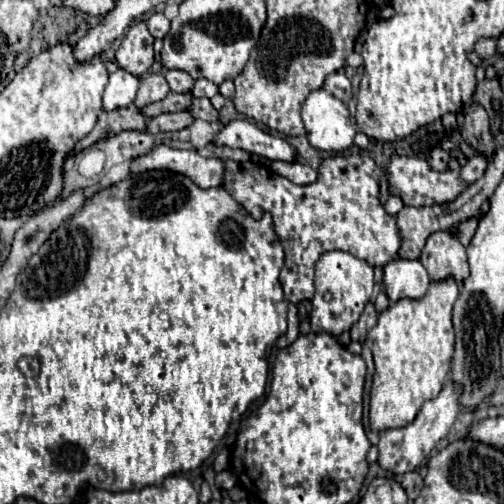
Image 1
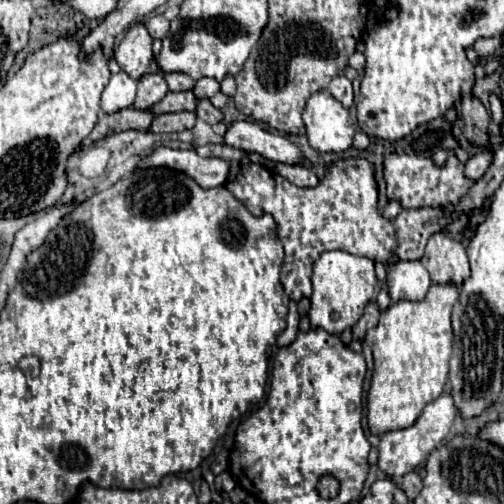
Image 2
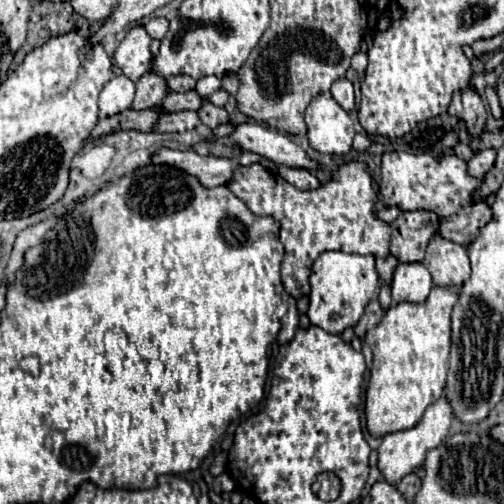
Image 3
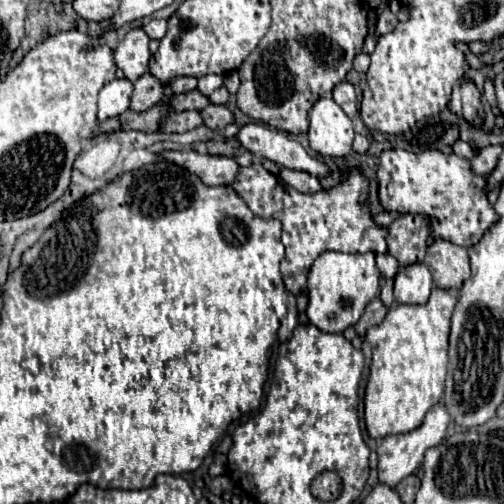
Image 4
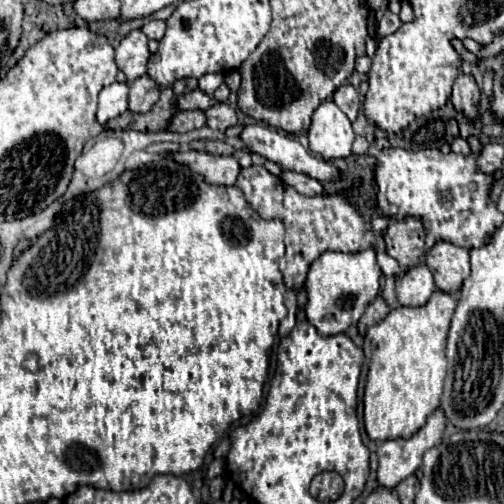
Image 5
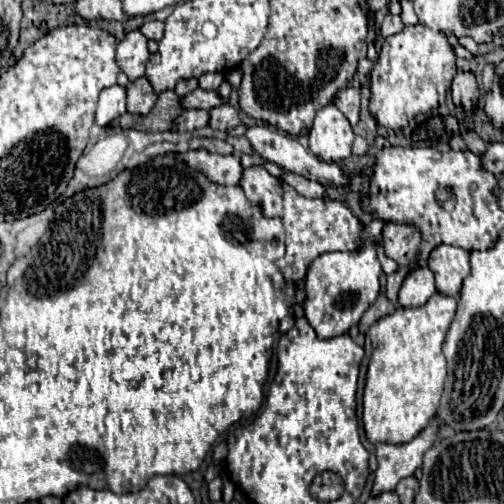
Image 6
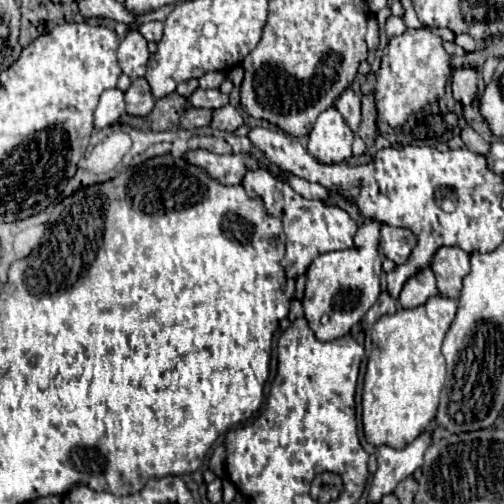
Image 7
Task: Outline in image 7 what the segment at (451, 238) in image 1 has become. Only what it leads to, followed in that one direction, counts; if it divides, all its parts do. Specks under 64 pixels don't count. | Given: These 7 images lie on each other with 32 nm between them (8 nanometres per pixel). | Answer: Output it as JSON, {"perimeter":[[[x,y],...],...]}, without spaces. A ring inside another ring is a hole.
{"perimeter":[[[442,246],[434,252],[430,268],[436,274],[438,292],[442,296],[456,298],[464,276],[470,272],[470,256],[462,248]]]}

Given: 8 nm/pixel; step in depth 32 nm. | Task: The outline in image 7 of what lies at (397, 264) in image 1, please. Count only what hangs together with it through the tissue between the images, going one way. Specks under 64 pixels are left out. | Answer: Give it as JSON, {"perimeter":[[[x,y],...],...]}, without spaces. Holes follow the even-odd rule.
{"perimeter":[[[422,268],[418,274],[406,280],[398,302],[404,308],[416,308],[416,306],[422,306],[430,296],[436,296],[436,294],[438,294],[438,288],[436,288],[436,278],[432,270]]]}

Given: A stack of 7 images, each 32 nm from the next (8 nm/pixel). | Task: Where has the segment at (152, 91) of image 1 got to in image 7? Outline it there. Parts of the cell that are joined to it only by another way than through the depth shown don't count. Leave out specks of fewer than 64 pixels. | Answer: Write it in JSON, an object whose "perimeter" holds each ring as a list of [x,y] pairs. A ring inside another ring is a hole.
{"perimeter":[[[138,78],[130,84],[126,90],[126,112],[134,116],[148,116],[148,112],[154,108],[156,98],[152,96],[152,90],[146,82],[146,78]]]}

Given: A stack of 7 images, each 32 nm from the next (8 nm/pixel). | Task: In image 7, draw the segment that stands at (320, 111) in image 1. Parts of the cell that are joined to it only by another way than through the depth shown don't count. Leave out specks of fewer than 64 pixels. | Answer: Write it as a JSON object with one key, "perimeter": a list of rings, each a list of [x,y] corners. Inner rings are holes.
{"perimeter":[[[334,106],[316,118],[316,124],[308,138],[308,152],[320,162],[336,164],[352,156],[354,132]]]}

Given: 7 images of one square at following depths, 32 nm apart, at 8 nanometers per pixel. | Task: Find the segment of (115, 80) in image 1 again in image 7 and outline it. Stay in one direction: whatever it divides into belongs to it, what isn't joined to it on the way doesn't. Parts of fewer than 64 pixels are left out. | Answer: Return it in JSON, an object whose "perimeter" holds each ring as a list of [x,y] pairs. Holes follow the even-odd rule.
{"perimeter":[[[120,88],[104,90],[98,102],[98,108],[94,112],[94,126],[106,128],[114,124],[124,114],[124,92]]]}

